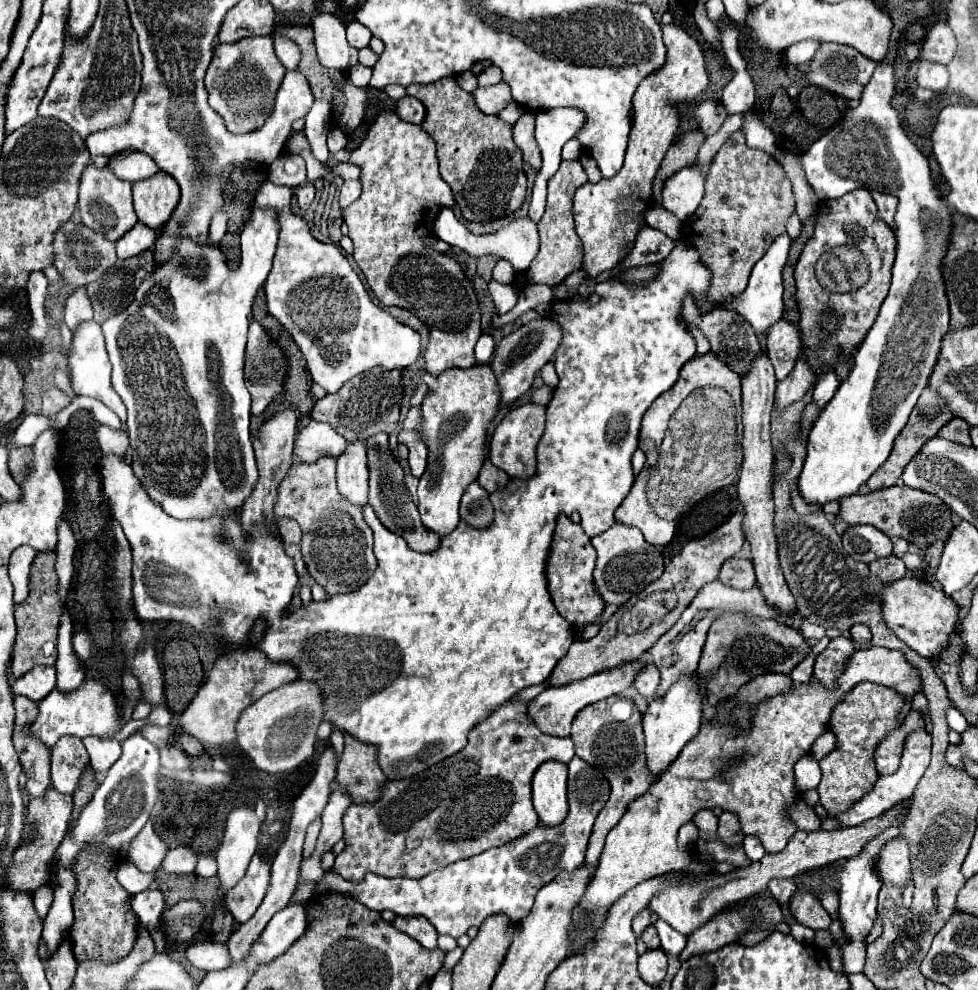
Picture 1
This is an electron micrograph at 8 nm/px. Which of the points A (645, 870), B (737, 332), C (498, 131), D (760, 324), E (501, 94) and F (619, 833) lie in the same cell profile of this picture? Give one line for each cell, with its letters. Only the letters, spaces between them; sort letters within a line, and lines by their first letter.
A F
B
C
D
E

